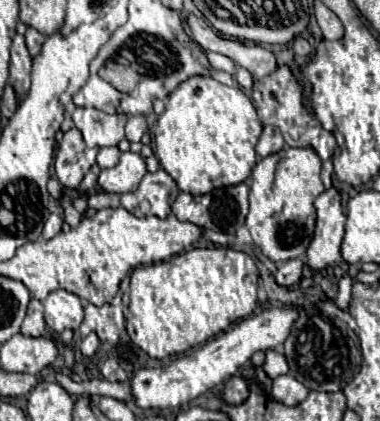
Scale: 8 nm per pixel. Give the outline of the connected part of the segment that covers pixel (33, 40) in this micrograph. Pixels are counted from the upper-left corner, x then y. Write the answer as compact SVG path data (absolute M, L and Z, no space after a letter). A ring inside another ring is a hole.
M28 28L28 32L26 32L26 46L28 46L28 50L30 50L30 56L36 58L36 56L40 54L42 42L46 42L46 36L40 34L40 32L34 30L34 28Z

